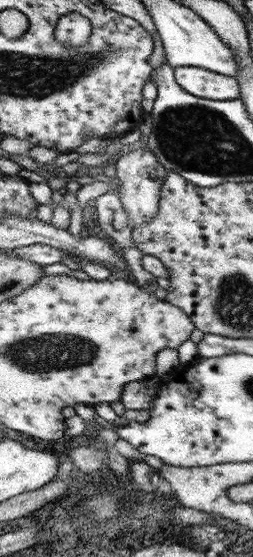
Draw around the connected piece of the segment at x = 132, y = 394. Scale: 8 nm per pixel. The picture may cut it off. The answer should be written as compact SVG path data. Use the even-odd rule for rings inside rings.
M153 375L148 379L148 383L144 383L144 381L133 381L127 383L122 390L122 396L120 402L125 406L125 409L129 410L149 410L153 405L153 402L157 400L158 388L161 386L161 377Z

